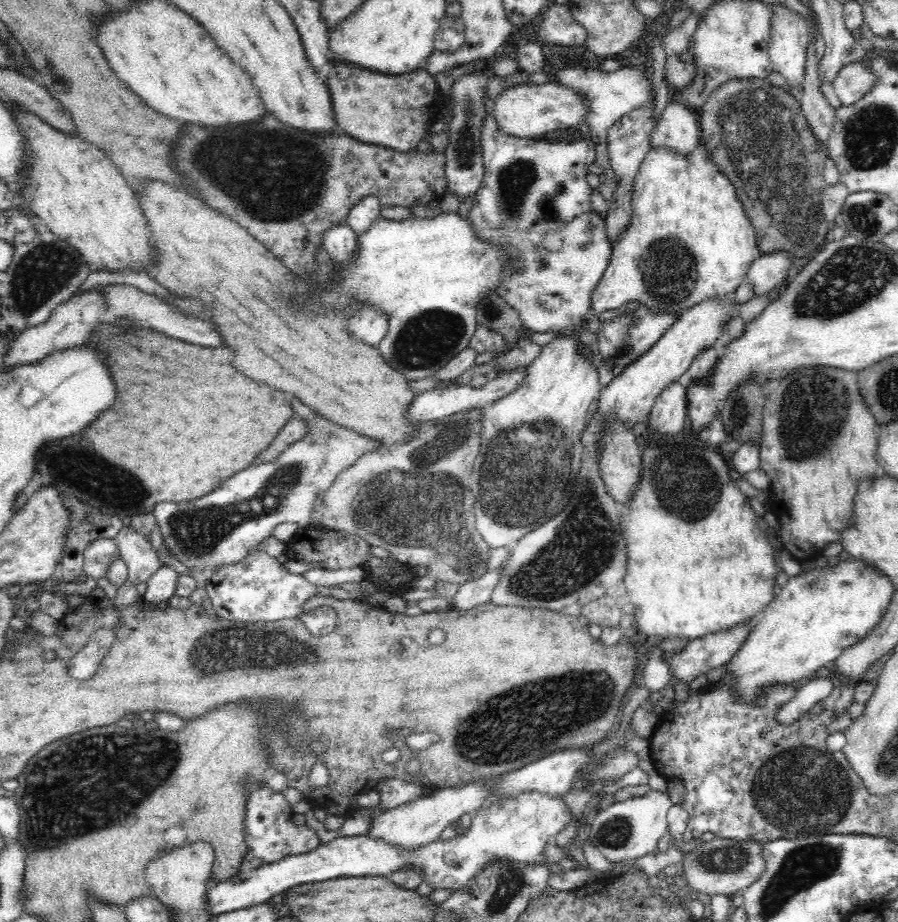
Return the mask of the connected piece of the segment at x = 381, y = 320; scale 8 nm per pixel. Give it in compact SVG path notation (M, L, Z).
M364 306L349 318L346 325L354 340L377 347L387 331L387 316L379 308Z

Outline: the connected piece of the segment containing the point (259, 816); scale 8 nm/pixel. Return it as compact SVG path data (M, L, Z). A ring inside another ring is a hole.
M251 776L242 778L242 789L246 791L246 814L244 814L243 836L250 854L262 859L264 864L273 864L286 858L286 855L307 853L320 845L318 835L306 824L298 825L293 820L293 809L283 795L270 789L268 785L253 780Z

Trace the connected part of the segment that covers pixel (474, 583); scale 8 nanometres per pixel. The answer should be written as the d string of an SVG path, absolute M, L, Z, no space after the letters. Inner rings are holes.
M503 564L490 573L484 573L481 577L478 576L476 580L470 580L460 585L456 595L449 599L450 608L456 611L468 611L481 604L486 604L492 596L494 585L498 584L499 574L503 569Z

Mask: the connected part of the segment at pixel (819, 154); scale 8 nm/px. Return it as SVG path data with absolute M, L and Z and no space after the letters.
M767 78L729 80L708 96L698 116L700 143L718 171L734 185L754 227L761 254L784 251L793 258L804 258L818 252L831 234L831 224L822 215L822 192L827 187L823 171L829 151L819 144L796 95L772 85Z

